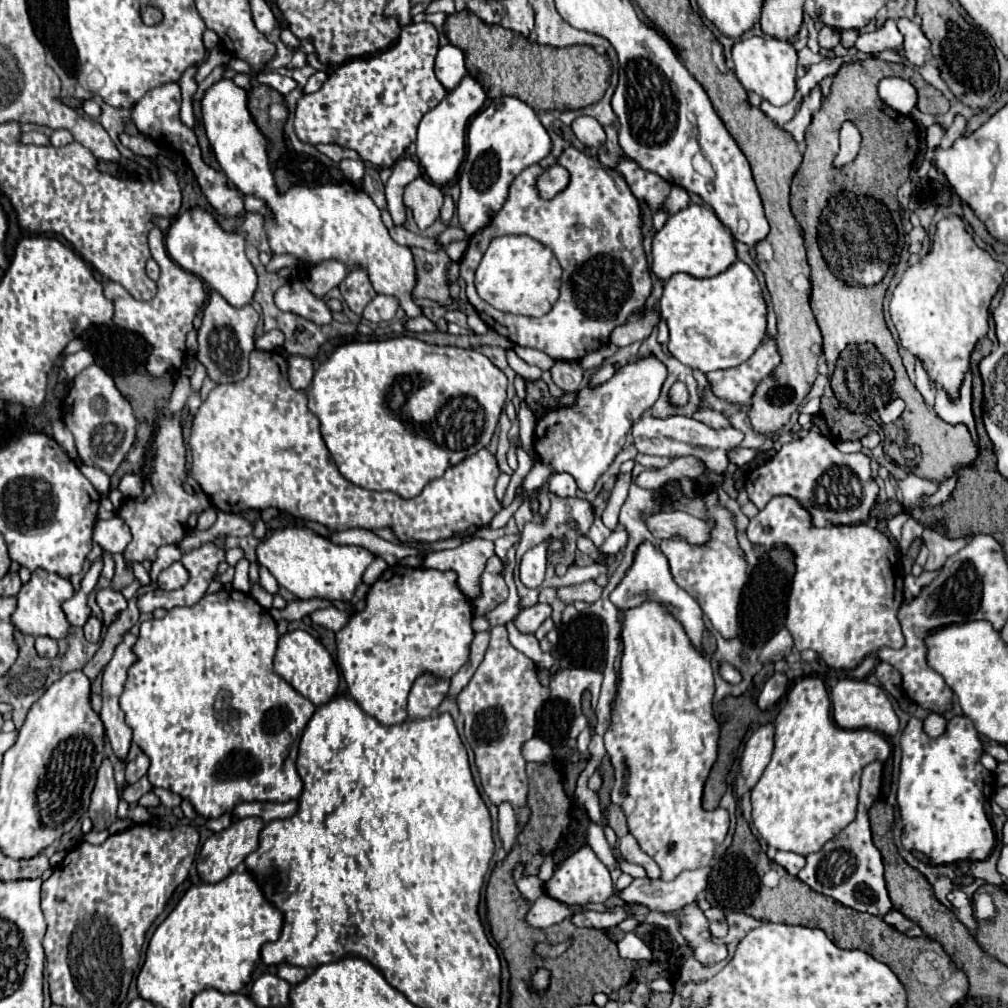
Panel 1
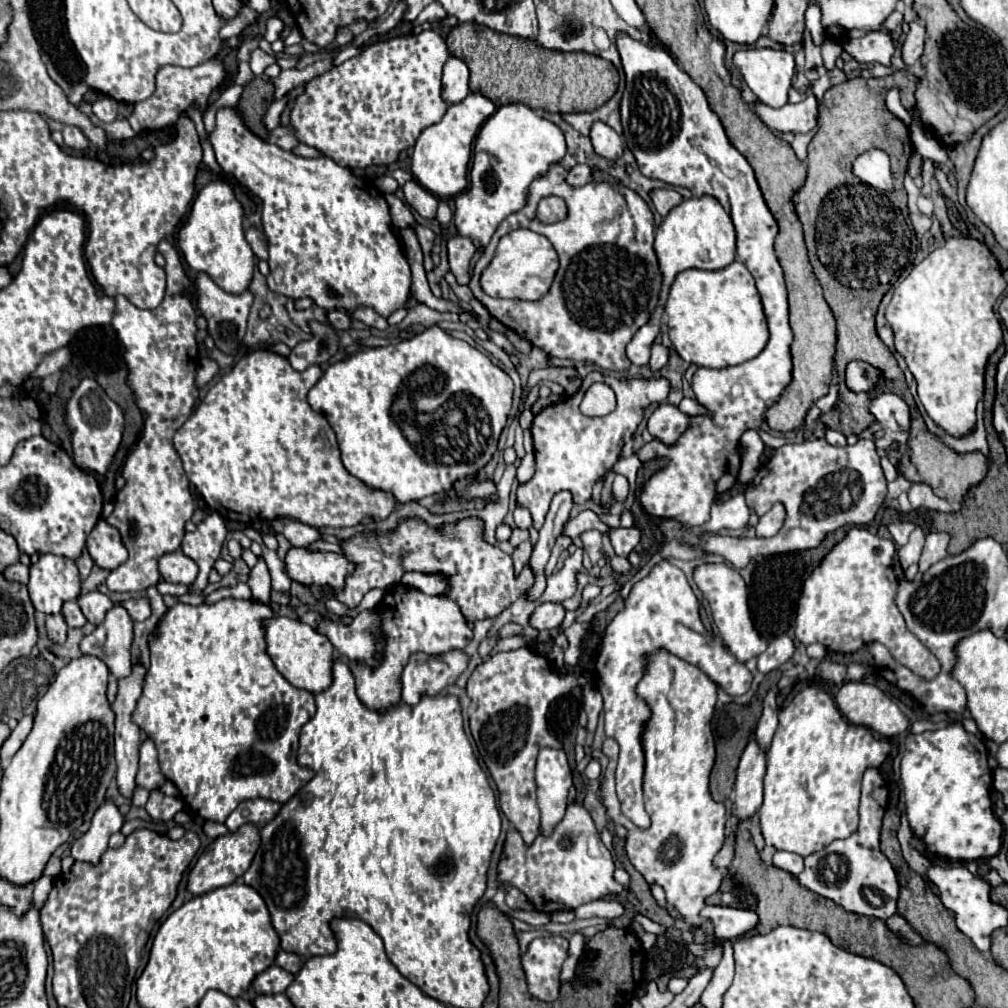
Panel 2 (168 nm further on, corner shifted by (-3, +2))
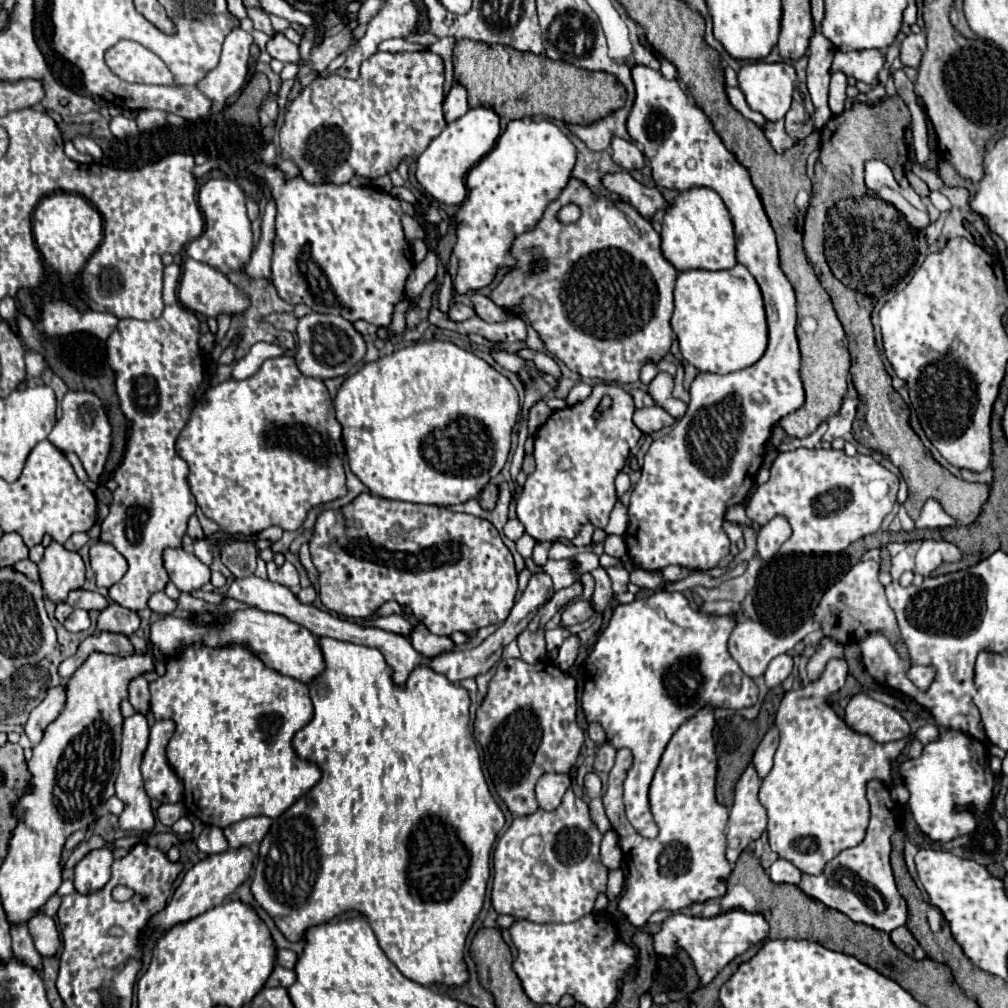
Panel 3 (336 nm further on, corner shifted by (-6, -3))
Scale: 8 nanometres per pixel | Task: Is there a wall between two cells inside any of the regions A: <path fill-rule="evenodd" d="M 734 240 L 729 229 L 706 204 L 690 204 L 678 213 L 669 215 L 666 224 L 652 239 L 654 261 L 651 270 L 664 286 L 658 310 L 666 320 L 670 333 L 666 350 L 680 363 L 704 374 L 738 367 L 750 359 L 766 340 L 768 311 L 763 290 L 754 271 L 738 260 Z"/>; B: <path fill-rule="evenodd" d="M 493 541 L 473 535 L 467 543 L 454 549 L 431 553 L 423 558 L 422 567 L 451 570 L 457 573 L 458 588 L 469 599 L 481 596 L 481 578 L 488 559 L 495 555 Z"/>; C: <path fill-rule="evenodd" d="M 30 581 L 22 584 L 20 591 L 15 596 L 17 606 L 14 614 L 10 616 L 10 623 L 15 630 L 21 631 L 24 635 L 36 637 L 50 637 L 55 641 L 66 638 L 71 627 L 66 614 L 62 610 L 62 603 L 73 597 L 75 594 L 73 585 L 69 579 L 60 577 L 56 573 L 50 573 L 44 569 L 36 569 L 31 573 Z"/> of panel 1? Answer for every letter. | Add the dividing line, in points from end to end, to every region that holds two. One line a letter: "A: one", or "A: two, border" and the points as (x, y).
A: two, border (737, 260), (714, 276), (696, 277), (681, 271), (672, 274), (663, 282)
B: one
C: one

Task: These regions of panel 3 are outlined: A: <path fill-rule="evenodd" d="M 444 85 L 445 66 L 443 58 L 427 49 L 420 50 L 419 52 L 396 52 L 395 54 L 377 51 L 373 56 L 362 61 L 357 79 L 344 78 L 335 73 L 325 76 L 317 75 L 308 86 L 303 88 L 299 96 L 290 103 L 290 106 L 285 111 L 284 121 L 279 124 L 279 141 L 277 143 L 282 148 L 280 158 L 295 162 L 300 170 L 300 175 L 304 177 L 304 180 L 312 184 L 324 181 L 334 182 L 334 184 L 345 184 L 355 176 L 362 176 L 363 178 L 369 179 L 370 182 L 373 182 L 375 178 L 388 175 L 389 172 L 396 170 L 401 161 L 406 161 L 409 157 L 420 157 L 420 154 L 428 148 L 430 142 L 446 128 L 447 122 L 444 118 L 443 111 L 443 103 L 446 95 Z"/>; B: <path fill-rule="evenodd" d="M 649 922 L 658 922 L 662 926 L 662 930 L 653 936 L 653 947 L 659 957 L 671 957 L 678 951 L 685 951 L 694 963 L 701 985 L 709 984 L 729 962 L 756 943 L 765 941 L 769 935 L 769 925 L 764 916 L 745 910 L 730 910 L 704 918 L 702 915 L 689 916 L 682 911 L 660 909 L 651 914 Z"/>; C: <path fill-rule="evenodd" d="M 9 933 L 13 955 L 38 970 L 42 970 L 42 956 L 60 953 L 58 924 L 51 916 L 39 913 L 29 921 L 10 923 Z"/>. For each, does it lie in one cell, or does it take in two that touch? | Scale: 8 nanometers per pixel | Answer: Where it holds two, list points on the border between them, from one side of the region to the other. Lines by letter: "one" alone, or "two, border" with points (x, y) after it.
A: one
B: one
C: two, border (27, 921), (27, 928), (33, 939), (35, 949), (41, 956)

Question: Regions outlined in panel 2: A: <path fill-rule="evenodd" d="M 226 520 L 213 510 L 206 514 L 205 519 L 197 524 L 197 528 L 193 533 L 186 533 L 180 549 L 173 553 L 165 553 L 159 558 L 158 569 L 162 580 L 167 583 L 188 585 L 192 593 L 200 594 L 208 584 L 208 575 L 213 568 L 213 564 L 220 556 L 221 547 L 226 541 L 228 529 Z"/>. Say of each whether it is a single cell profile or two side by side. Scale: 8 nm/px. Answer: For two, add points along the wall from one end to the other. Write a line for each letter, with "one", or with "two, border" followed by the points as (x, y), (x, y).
A: two, border (180, 547), (198, 567), (198, 573), (190, 586)

